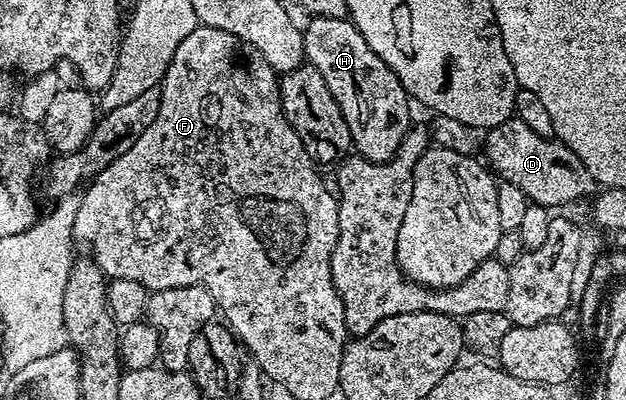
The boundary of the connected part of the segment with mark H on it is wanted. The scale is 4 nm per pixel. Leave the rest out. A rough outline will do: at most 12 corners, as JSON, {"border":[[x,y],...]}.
{"border":[[316,17],[305,61],[324,76],[353,149],[392,161],[412,99],[353,22]]}

